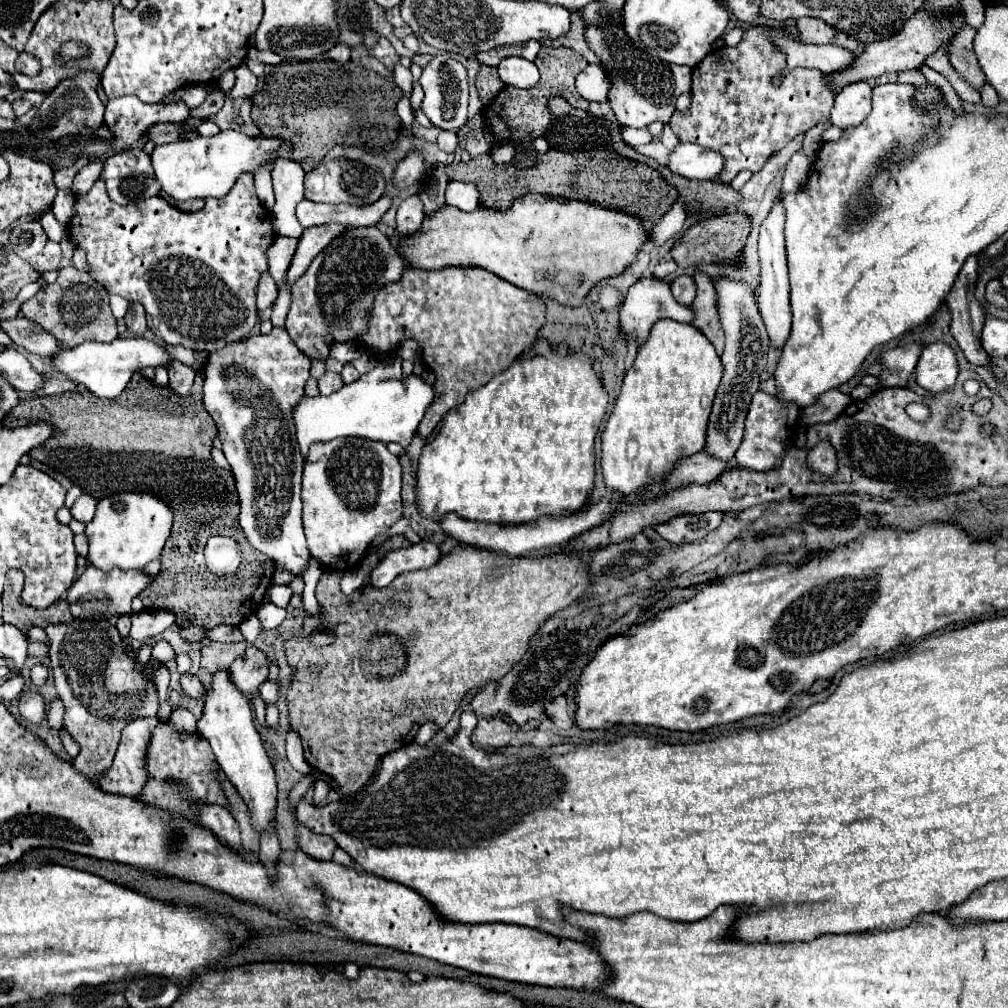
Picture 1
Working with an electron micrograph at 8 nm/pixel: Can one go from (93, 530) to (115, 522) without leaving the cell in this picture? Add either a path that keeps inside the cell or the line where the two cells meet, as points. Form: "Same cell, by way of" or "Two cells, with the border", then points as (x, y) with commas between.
Same cell, by way of (104, 526)

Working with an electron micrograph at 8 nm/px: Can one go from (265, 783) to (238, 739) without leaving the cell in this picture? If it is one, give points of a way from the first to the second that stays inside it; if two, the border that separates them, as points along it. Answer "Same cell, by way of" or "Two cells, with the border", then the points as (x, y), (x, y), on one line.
Same cell, by way of (262, 780)

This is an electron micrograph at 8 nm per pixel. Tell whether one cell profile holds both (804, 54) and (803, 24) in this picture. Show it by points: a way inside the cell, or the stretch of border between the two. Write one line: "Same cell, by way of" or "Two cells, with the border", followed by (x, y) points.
Two cells, with the border (798, 40), (801, 40), (802, 42), (808, 44), (835, 44), (839, 45), (839, 47), (847, 48), (847, 51), (857, 53)

